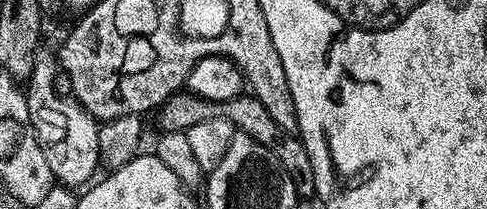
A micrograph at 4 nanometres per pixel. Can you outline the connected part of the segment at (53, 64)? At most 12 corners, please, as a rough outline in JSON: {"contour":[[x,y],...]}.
{"contour":[[34,57],[24,93],[55,183],[100,170],[99,123],[62,63]]}

